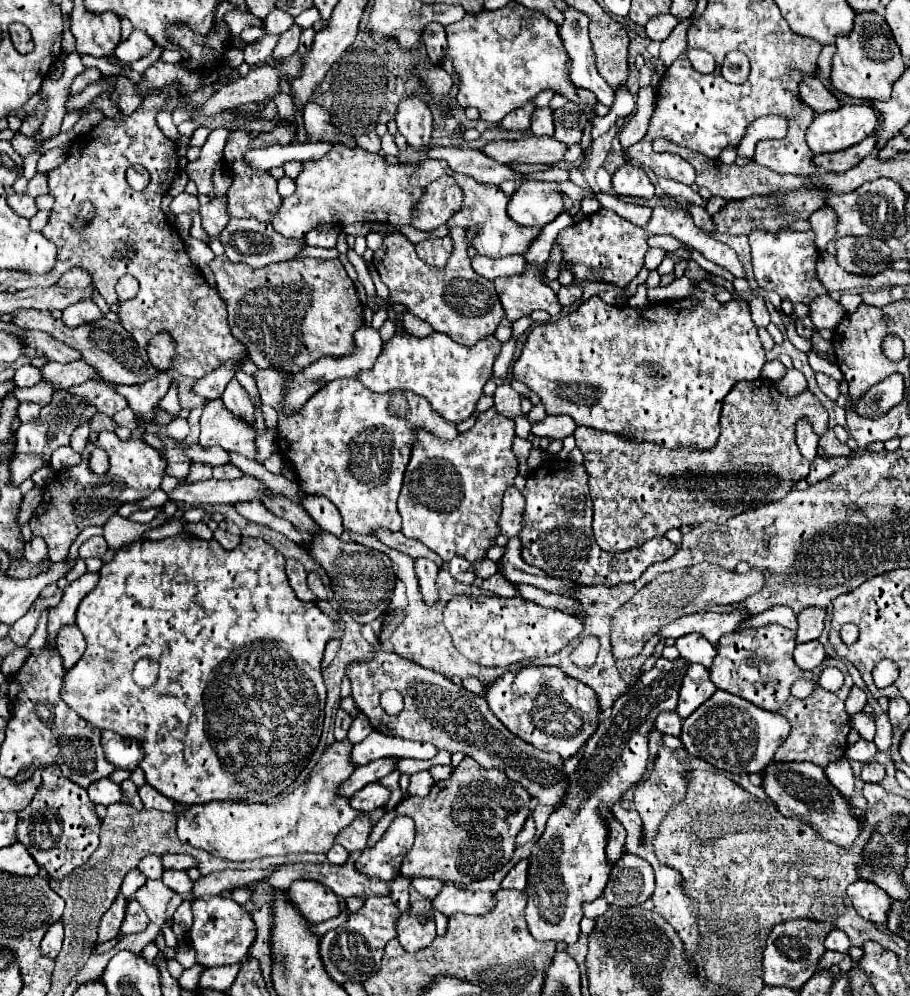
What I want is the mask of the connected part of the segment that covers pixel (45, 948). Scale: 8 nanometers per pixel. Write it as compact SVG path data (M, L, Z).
M56 921L54 925L50 925L50 929L46 931L40 947L42 947L42 955L50 957L50 959L56 959L56 955L60 953L60 947L62 947L62 939L64 939L64 929L62 929L62 923Z

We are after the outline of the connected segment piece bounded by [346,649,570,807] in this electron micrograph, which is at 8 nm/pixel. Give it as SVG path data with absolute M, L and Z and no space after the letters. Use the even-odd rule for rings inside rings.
M380 649L378 659L374 659L372 663L352 663L346 671L346 677L352 683L352 697L358 709L380 733L410 741L432 743L438 751L462 751L464 755L480 763L484 769L502 767L506 777L520 783L540 805L558 807L560 801L564 801L566 789L570 785L564 773L564 759L558 753L536 749L514 733L510 733L490 711L482 695L470 693L462 685L448 681L436 671L424 669L414 661ZM386 689L396 689L404 697L404 709L398 715L388 715L380 707L380 695Z

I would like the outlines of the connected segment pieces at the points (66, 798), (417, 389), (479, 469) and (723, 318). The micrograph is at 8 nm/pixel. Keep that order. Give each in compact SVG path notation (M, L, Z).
M48 765L42 773L42 785L38 787L36 797L32 799L28 809L22 809L18 813L18 841L26 845L28 853L48 875L62 879L72 869L88 861L90 853L98 847L98 831L100 819L88 793L80 785L74 785L68 777L64 777L60 767Z
M404 333L386 343L374 367L370 371L362 371L356 379L376 393L408 389L424 397L444 419L458 423L476 411L476 403L482 397L482 387L492 377L492 365L500 349L502 343L494 335L480 339L472 347L462 347L444 333L432 333L424 339Z
M492 407L492 409L484 411L484 413L480 413L478 419L476 419L476 423L474 423L474 427L472 427L470 431L466 431L466 433L460 433L454 441L442 441L442 439L438 439L438 437L432 437L432 433L424 431L424 429L418 429L416 435L418 435L418 443L416 443L414 449L412 449L412 459L410 459L410 463L408 463L408 467L406 467L404 485L402 485L402 491L400 491L400 497L398 497L398 511L400 511L400 515L402 515L402 533L404 533L404 537L420 541L420 543L426 545L430 551L434 551L436 555L440 555L444 563L450 563L450 559L456 557L456 555L458 555L458 557L464 557L464 559L470 561L470 563L478 563L478 561L486 559L488 549L494 545L494 539L500 535L498 519L500 519L500 511L502 511L504 491L506 491L510 485L514 485L514 477L518 475L518 459L516 459L516 455L512 453L514 421L508 419L508 417L504 417L504 415L500 415L500 413Z
M696 289L686 299L662 301L662 303L656 303L656 305L650 305L650 307L644 307L644 309L632 309L628 305L622 305L622 307L608 305L598 295L594 295L594 297L586 299L574 313L570 313L570 315L558 319L558 321L536 325L530 331L530 335L524 343L520 359L512 365L512 377L516 377L516 381L522 381L528 389L532 389L540 397L548 415L570 415L576 425L616 433L616 435L636 439L636 441L656 443L656 445L668 447L668 449L692 447L692 449L698 449L698 451L706 451L706 449L712 449L712 445L716 445L716 441L718 441L718 435L720 435L718 419L720 419L720 409L722 409L724 397L730 393L730 389L738 381L758 379L764 363L766 363L764 349L762 349L760 339L758 339L758 327L754 325L754 321L750 317L748 301L732 299L728 303L718 303L712 293L704 293L704 291Z

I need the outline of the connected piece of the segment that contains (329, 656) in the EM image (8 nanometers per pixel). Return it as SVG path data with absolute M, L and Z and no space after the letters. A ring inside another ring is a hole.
M332 639L332 641L326 645L324 659L322 659L322 669L326 669L326 667L332 663L332 659L334 659L336 653L338 653L338 649L340 649L340 639Z

